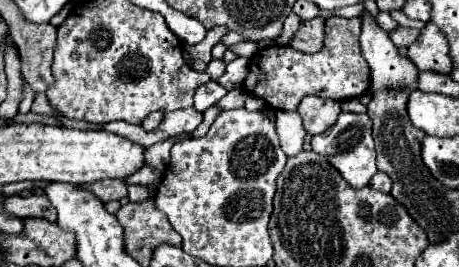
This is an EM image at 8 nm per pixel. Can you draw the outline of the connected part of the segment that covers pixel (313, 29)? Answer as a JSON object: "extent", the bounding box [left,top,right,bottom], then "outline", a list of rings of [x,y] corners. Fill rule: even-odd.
{"extent":[290,16,324,54],"outline":[[[316,16],[316,18],[300,24],[290,46],[300,52],[314,54],[314,52],[320,52],[322,44],[324,44],[324,18]]]}

